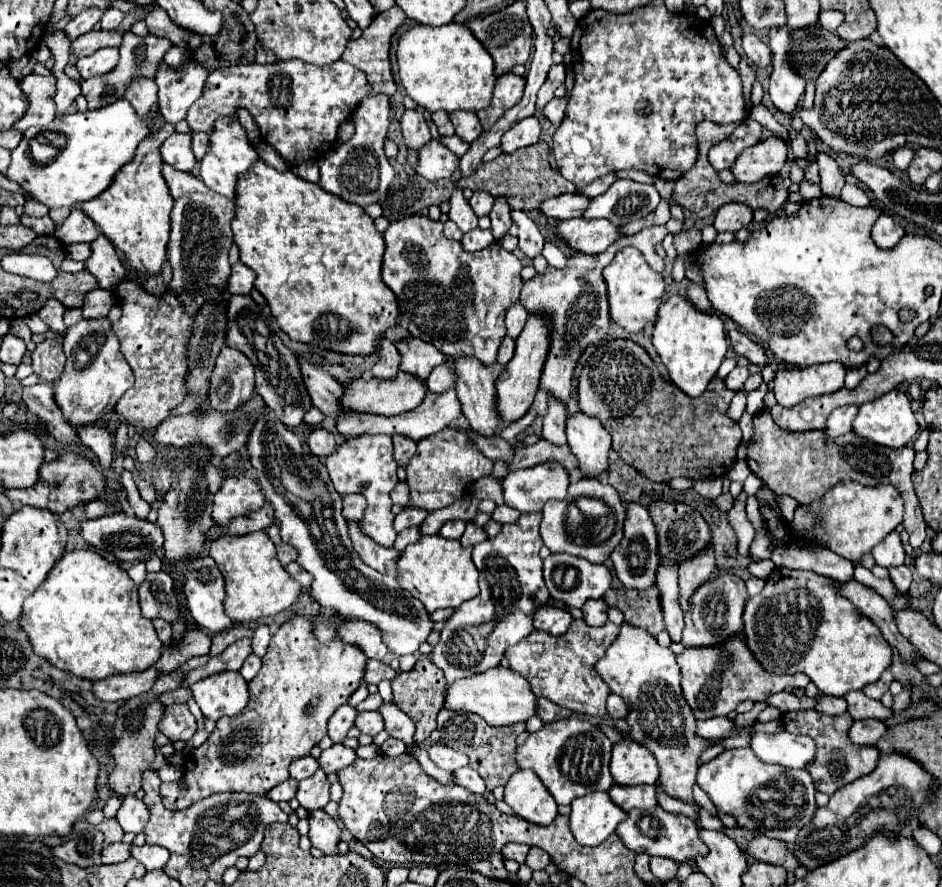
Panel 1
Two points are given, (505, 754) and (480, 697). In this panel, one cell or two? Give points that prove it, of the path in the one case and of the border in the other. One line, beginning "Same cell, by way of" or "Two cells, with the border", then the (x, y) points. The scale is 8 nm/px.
Two cells, with the border (443, 707), (447, 710), (478, 714), (491, 726), (510, 726), (515, 725), (517, 722), (526, 722)

